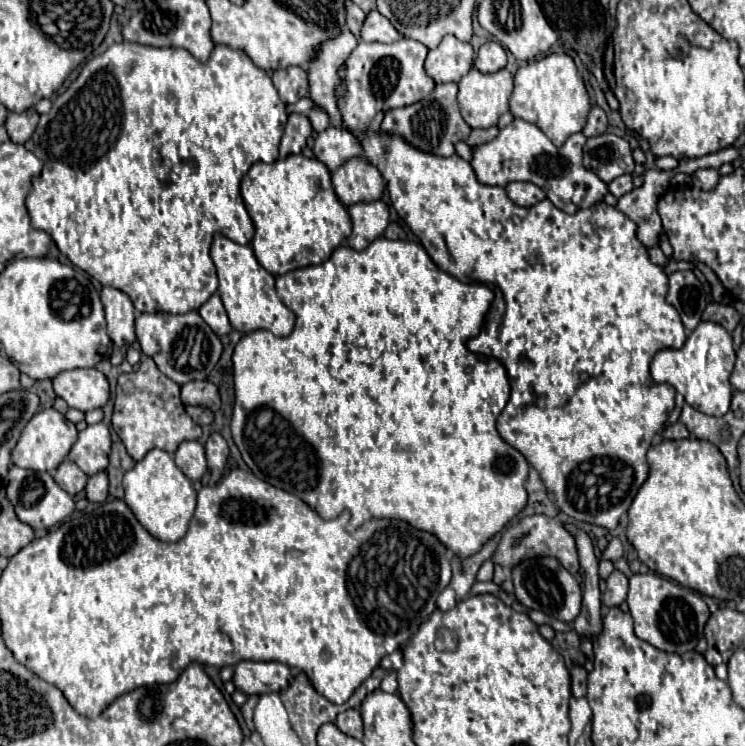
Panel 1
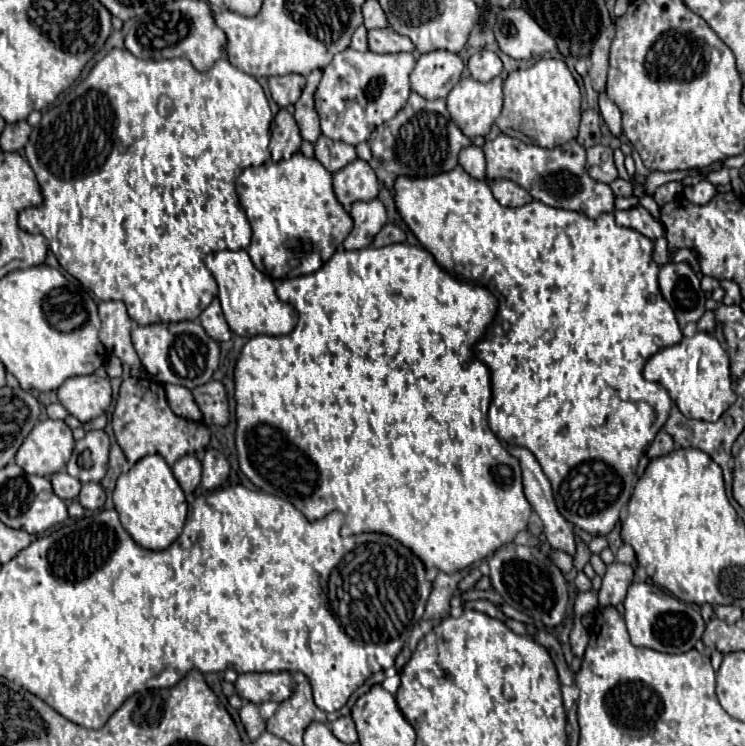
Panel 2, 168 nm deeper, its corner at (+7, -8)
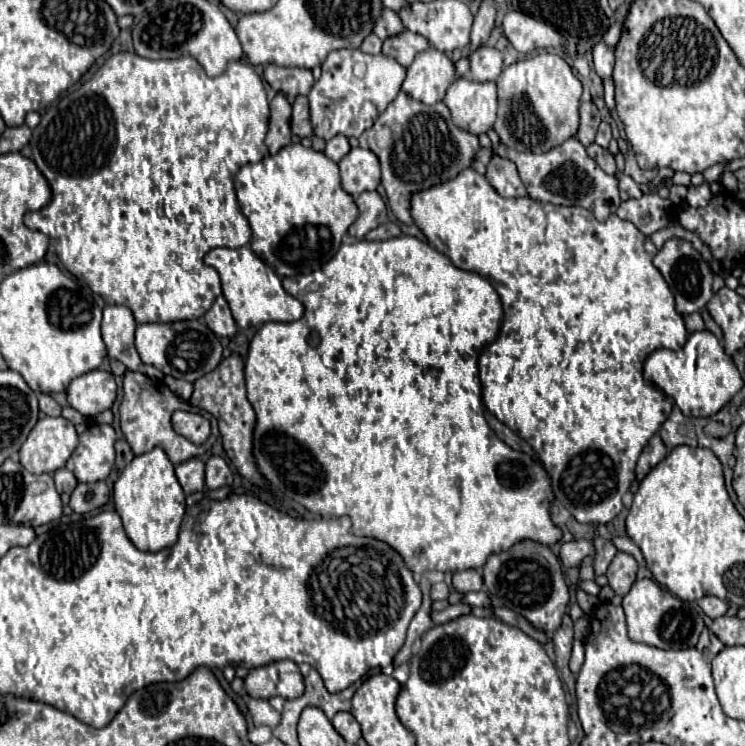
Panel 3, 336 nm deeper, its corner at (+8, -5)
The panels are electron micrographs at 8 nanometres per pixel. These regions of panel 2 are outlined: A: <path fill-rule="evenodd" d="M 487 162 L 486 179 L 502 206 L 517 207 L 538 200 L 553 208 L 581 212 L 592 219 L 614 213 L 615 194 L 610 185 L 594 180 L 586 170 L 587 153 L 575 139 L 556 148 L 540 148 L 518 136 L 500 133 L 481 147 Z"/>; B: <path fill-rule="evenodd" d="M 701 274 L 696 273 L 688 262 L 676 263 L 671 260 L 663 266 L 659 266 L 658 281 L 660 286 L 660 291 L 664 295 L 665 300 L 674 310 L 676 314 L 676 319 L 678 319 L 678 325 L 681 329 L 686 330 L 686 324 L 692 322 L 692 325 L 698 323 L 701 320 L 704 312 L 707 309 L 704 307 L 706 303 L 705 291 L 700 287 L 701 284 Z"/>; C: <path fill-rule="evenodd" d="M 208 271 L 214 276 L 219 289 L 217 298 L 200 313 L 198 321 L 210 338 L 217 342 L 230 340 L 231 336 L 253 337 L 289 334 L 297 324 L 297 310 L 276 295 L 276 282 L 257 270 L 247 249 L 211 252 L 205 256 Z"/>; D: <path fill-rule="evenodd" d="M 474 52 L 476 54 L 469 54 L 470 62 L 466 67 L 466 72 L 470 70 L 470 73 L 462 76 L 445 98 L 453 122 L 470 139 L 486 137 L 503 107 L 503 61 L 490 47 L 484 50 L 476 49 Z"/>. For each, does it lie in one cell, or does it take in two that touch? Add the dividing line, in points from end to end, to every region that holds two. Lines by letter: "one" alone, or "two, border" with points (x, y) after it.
A: two, border (488, 182), (495, 177), (511, 179), (521, 185), (532, 199)
B: one
C: two, border (217, 297), (225, 321), (234, 333)
D: two, border (467, 75), (483, 82), (487, 82), (499, 75), (501, 76)

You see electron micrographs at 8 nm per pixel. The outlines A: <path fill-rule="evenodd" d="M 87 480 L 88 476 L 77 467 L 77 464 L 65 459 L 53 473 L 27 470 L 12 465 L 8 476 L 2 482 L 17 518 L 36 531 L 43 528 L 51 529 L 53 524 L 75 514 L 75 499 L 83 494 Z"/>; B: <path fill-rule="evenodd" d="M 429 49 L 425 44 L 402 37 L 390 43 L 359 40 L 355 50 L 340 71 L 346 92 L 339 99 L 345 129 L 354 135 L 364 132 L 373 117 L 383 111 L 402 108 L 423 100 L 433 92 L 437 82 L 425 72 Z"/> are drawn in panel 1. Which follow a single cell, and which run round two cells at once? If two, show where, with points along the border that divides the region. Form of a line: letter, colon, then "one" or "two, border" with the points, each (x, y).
A: two, border (52, 473), (54, 481), (75, 498)
B: one

